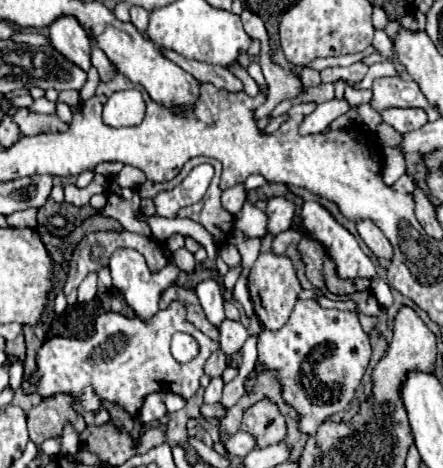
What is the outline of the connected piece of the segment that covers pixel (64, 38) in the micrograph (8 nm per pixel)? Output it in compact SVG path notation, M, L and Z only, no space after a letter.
M60 17L50 25L50 43L68 61L88 71L90 63L90 39L82 25L74 17Z

